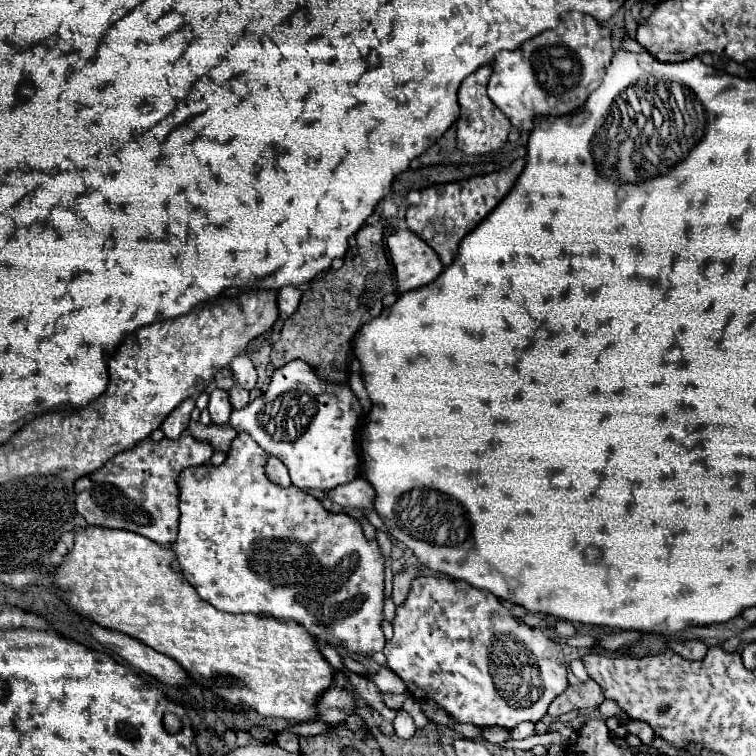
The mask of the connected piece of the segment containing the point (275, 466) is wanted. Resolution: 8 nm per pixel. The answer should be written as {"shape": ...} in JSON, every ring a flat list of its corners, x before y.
{"shape":[[271,457,271,459,267,461,267,475,269,475,273,481,277,481,279,485,291,485,289,477,285,475,285,465,283,465,279,459,275,459,275,457]]}

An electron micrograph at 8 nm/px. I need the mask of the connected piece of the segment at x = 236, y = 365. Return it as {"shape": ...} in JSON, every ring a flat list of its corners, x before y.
{"shape":[[247,353,235,357,229,367,231,367,233,377,237,379,237,383,239,383,241,387,245,387,247,391,251,391,251,389,255,387,255,383,257,383,257,371,255,371,253,361,249,359]]}

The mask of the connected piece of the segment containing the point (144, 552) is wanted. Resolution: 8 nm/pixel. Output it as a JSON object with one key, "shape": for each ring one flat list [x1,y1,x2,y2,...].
{"shape":[[89,525,85,531,75,533,75,545,67,553,67,559,57,567,53,583,57,585,59,597,69,601,79,615,89,617,107,629,135,637,175,659,195,683,211,689,225,701,243,709,253,709,265,717,293,722,318,720,317,705,321,695,333,685,333,667,321,655,317,639,293,619,261,617,253,613,233,615,215,609,197,595,193,585,181,577,181,571,173,565,173,549,165,549,137,533]]}

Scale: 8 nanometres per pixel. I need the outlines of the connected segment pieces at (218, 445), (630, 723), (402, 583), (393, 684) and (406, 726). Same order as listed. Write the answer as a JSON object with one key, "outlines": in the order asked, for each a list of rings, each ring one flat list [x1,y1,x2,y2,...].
{"outlines":[[[191,421,189,431,193,431,193,435,197,439,209,441,217,451,229,451,231,441,237,437,237,431,231,425,203,425,203,423,195,423]],[[621,717,621,723,627,727,629,733,635,733,643,741,643,745,651,745,655,741,655,731,651,729,649,723,633,721,633,719,623,719,623,717]],[[409,565,407,569,401,569,399,573,395,573,395,577,393,577,393,601,395,601,395,605,401,605,407,599,413,579,417,579,421,575,423,573,421,573,419,565]],[[381,667,369,679,375,681,377,687,379,687,379,691,383,691,383,693,387,693,387,691,389,693,407,693,405,683,401,683,401,679,397,675,393,675,393,671,387,671,387,667]],[[399,709,399,713,397,713,397,717,393,721,393,729,395,729,395,735,399,739,411,739,415,735,415,731,417,731,411,715,407,711,403,711,403,709]]]}

